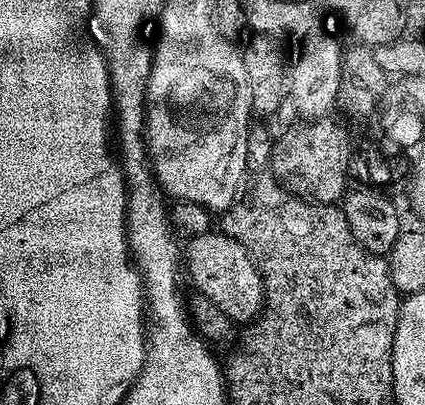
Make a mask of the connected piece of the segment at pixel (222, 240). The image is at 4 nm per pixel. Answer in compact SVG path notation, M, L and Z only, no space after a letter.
M209 231L187 240L184 267L187 278L198 283L214 299L217 312L243 325L253 322L263 310L264 283L248 251L222 231Z

